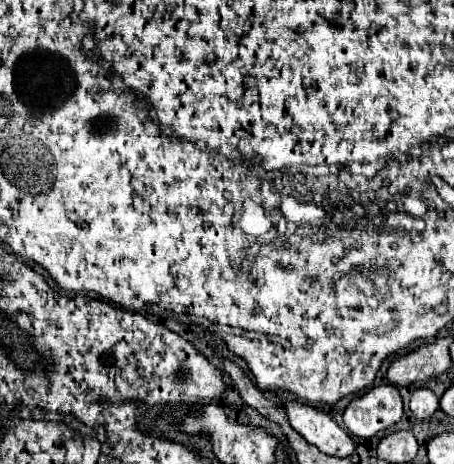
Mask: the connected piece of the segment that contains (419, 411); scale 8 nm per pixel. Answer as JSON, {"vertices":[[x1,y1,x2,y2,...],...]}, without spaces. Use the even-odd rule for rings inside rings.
{"vertices":[[416,389,410,399,410,411,416,419,430,419,438,411,438,397,430,389]]}

